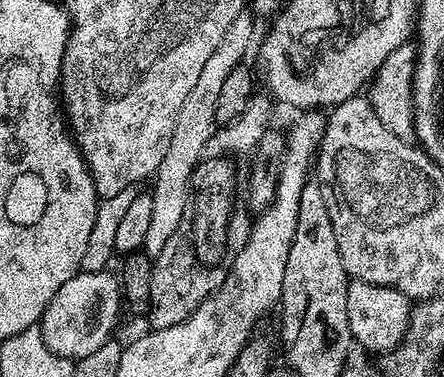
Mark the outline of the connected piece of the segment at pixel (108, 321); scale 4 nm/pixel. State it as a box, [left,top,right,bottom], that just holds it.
[41,270,123,361]

